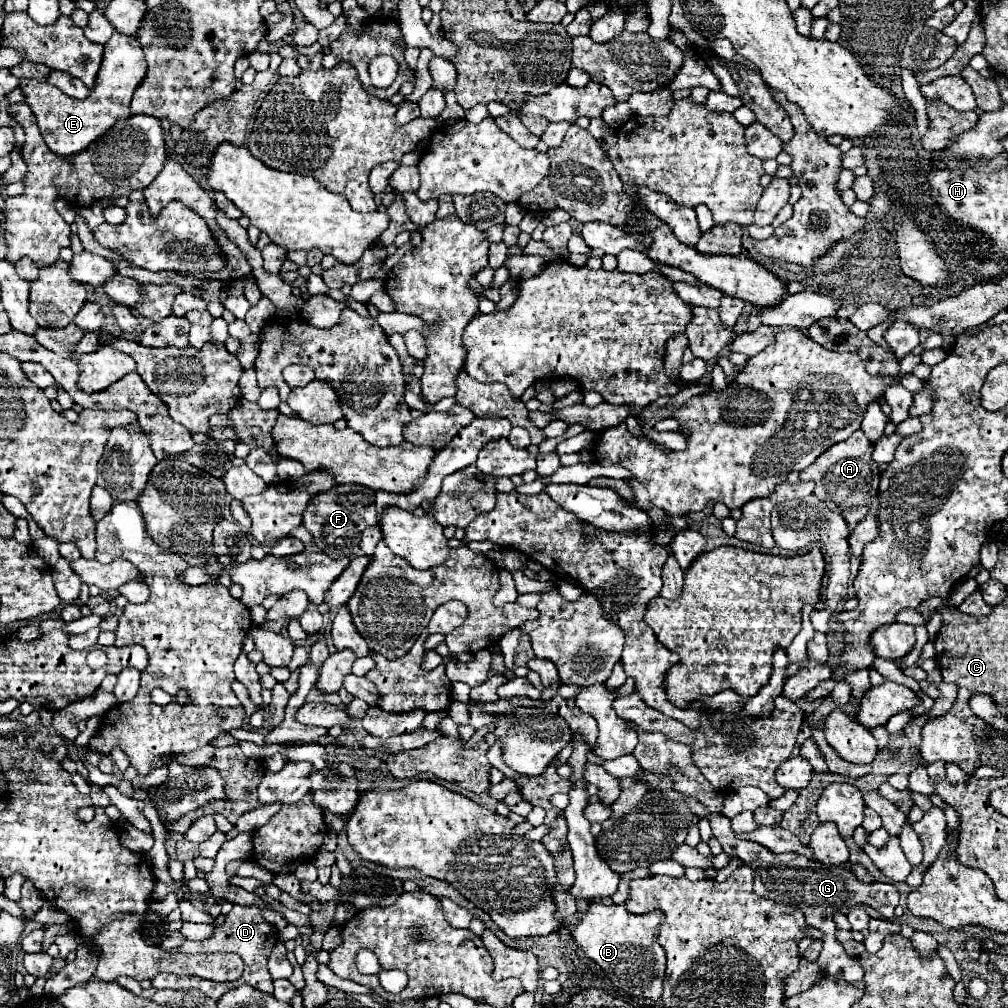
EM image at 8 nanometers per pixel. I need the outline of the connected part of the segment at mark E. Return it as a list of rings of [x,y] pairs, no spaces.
[[[115,31],[113,37],[105,43],[105,53],[97,75],[97,83],[91,89],[91,95],[87,99],[77,101],[65,95],[61,89],[49,83],[37,83],[33,79],[21,79],[19,89],[23,91],[25,103],[31,107],[37,119],[39,131],[47,147],[53,149],[53,153],[67,157],[83,151],[89,143],[101,137],[117,119],[131,117],[129,103],[141,79],[145,79],[145,71],[147,71],[147,63],[145,63],[141,45],[137,43],[137,37],[127,37]]]

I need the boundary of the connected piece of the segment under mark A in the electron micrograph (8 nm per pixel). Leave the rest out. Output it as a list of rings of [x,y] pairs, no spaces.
[[[855,431],[851,439],[843,443],[835,443],[833,447],[829,447],[829,451],[825,451],[825,455],[819,455],[815,463],[811,463],[805,471],[799,473],[801,481],[815,481],[813,493],[825,503],[833,505],[833,511],[839,511],[847,519],[849,529],[853,529],[857,521],[861,521],[869,513],[871,505],[877,499],[881,469],[871,459],[871,453],[873,453],[873,445],[865,437],[865,433]]]

